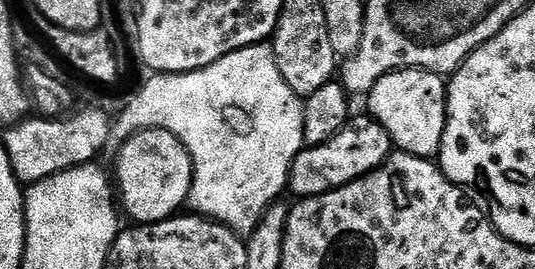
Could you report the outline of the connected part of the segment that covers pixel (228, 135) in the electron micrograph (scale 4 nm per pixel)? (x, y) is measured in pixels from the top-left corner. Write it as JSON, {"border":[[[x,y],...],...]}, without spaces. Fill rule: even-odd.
{"border":[[[269,43],[253,44],[247,48],[236,50],[224,58],[212,62],[207,68],[201,68],[195,72],[159,72],[147,75],[147,77],[147,80],[139,86],[138,93],[123,106],[118,120],[116,116],[117,131],[119,128],[122,134],[129,134],[138,132],[141,128],[163,128],[171,132],[190,151],[190,161],[194,163],[194,181],[190,187],[190,199],[188,201],[189,211],[216,220],[220,224],[228,225],[233,232],[237,232],[243,238],[249,236],[250,231],[258,225],[263,213],[266,212],[266,207],[277,201],[281,197],[278,195],[282,191],[284,193],[287,191],[292,162],[306,144],[304,138],[304,110],[302,109],[303,97],[297,96],[292,90],[292,86],[288,86],[288,82],[284,82],[284,74],[280,74],[280,70],[276,66],[273,47]]]}

